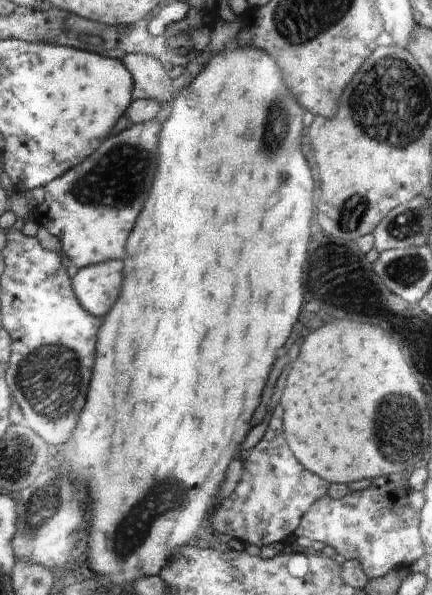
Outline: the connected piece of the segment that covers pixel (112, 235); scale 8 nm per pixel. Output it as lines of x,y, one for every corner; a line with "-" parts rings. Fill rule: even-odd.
157,121
144,122
131,125
120,134
109,137
99,149
77,165
75,169
68,170
55,181
43,186
45,190
45,204
47,204
46,220
43,227
50,234
57,236
63,252
65,252
71,264
80,268
87,268
113,259
123,260
127,256
125,242
127,236
135,224
137,214
141,212
141,206
149,194
155,166
157,166

